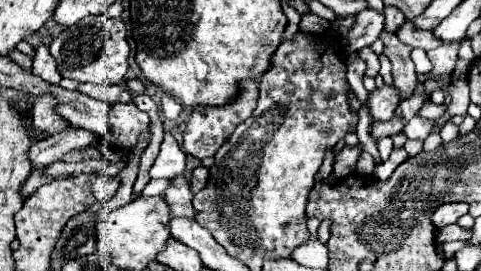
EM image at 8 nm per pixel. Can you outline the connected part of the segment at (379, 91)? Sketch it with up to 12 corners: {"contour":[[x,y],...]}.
{"contour":[[396,86],[376,88],[368,98],[374,120],[394,116],[402,98]]}

